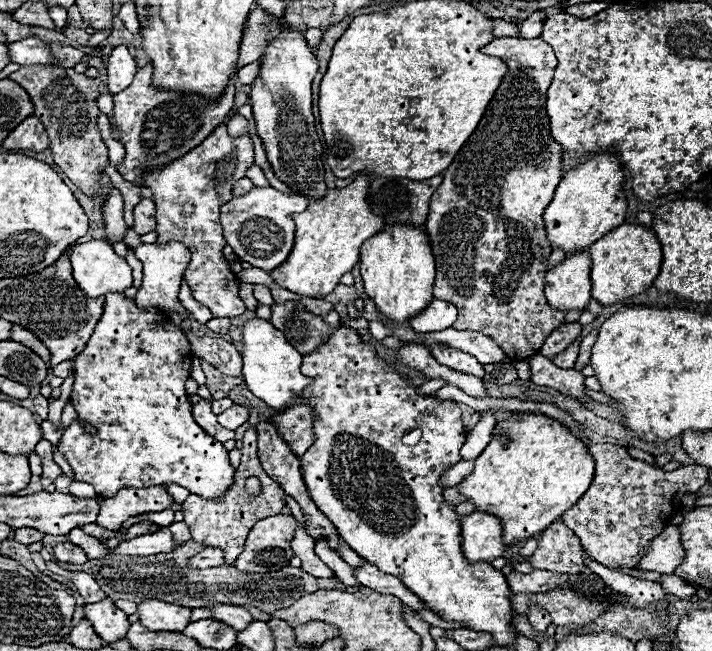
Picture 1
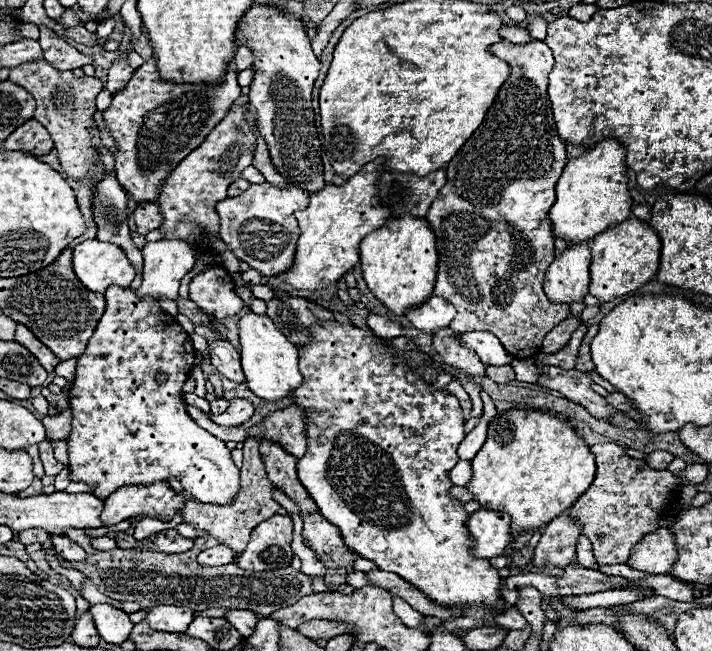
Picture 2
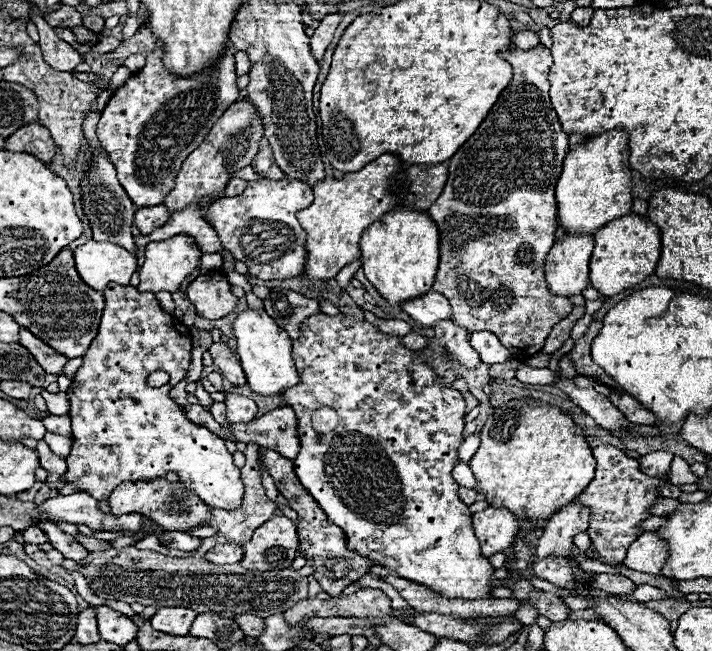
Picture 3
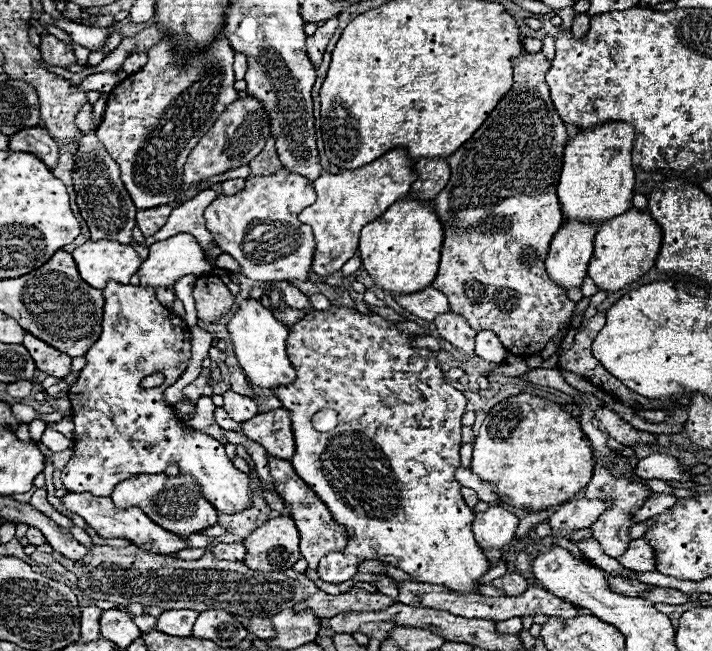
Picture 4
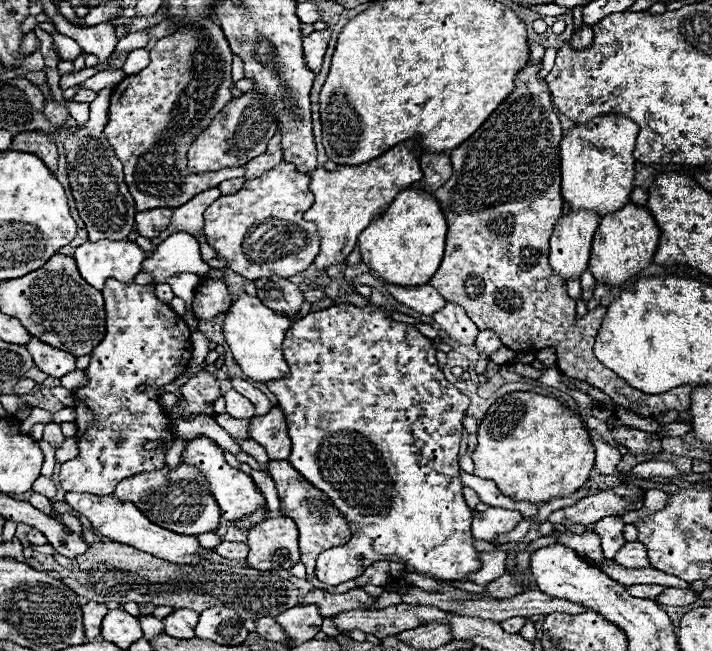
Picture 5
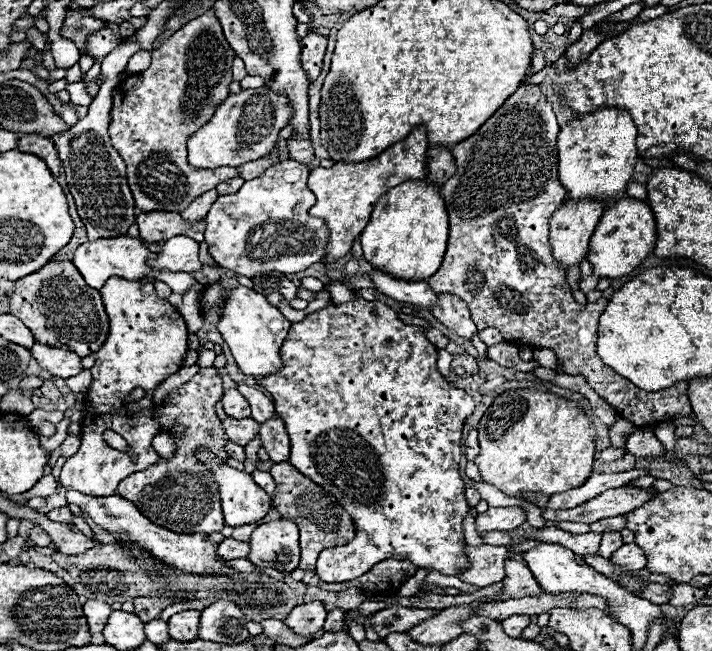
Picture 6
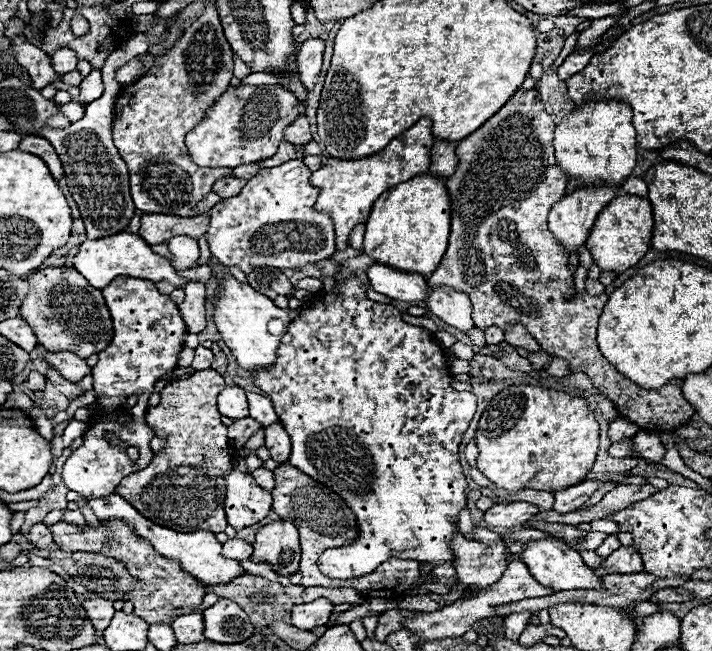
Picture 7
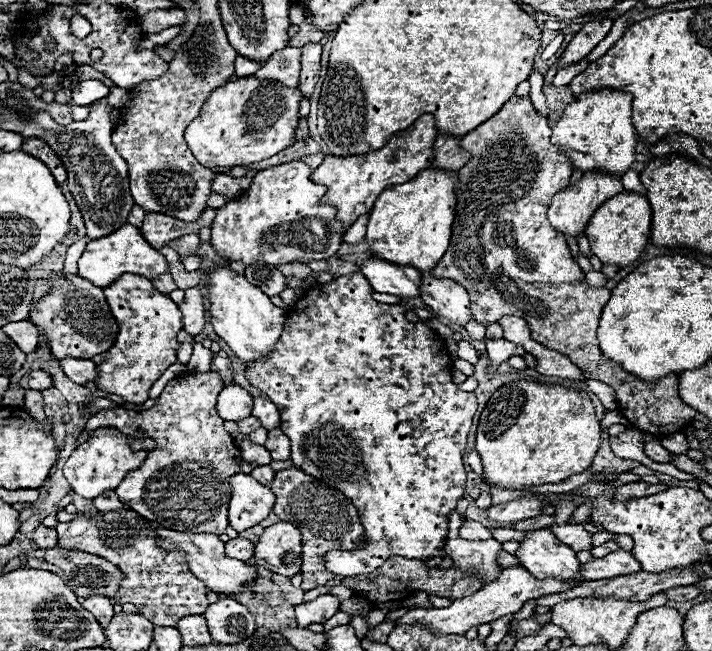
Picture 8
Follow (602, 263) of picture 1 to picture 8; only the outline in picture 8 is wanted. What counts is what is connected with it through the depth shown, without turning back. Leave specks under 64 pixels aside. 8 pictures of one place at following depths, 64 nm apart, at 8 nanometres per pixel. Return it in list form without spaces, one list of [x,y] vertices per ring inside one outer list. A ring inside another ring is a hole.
[[[624,190],[598,206],[598,210],[592,214],[584,232],[588,236],[592,252],[602,262],[616,264],[616,266],[628,266],[646,248],[648,238],[650,238],[650,222],[652,222],[652,212],[650,212],[648,198],[638,192]]]

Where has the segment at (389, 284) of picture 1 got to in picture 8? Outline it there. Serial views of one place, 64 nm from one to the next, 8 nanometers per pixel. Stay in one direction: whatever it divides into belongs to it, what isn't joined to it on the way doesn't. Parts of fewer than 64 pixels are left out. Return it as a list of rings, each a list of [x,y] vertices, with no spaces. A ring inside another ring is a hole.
[[[424,168],[404,184],[392,184],[380,192],[368,222],[366,242],[372,256],[394,264],[408,264],[418,270],[432,270],[450,244],[450,232],[456,208],[458,172]]]

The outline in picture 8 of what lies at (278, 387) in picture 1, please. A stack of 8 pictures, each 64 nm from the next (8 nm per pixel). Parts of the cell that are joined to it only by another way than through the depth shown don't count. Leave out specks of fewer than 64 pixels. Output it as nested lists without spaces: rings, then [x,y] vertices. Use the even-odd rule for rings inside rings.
[[[214,264],[206,272],[208,282],[208,300],[210,300],[210,322],[216,334],[232,348],[232,352],[244,362],[254,362],[262,356],[268,356],[270,346],[280,338],[286,308],[278,308],[270,302],[268,296],[254,284],[250,284],[244,274],[234,272],[230,266]]]

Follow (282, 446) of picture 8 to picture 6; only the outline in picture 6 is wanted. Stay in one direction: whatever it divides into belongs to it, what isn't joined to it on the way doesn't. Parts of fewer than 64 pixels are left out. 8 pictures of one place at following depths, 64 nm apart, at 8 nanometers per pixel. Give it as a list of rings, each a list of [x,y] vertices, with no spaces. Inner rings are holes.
[[[278,416],[264,422],[260,426],[260,430],[258,430],[258,436],[262,438],[264,448],[268,450],[272,462],[286,462],[288,460],[288,456],[290,456],[290,440],[288,440],[286,428],[284,428],[284,422]]]

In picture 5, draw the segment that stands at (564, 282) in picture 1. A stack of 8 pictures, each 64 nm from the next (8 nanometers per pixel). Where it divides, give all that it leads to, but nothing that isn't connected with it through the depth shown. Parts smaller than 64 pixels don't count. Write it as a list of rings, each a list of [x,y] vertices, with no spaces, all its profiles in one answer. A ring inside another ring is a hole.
[[[564,210],[550,236],[550,266],[564,280],[584,272],[600,216],[588,210]]]

